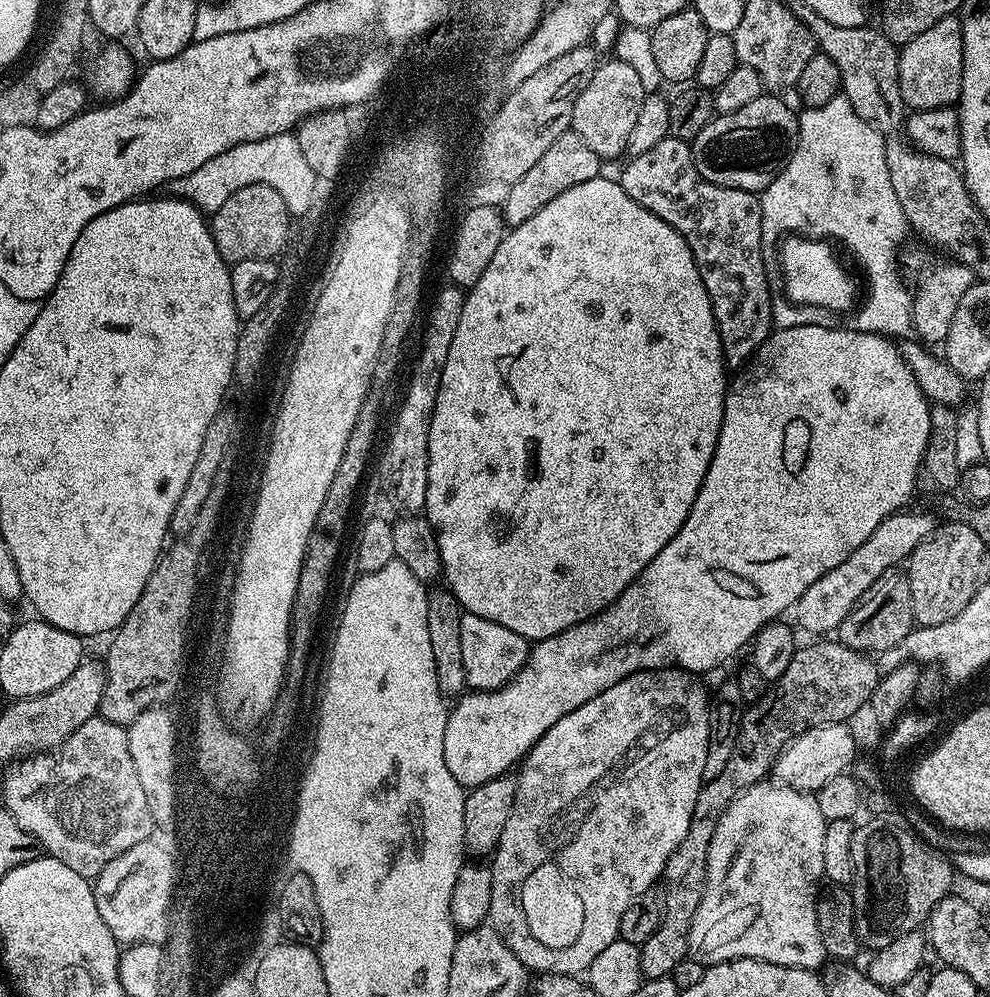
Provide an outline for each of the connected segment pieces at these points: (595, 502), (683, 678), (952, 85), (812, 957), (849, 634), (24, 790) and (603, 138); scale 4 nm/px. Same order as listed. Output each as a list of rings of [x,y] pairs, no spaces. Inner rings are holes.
[[[607,175],[595,176],[590,182],[582,182],[582,186],[570,186],[566,194],[558,194],[554,202],[546,202],[534,218],[522,222],[522,226],[505,231],[498,250],[494,250],[494,258],[490,258],[490,266],[482,273],[482,278],[472,288],[467,289],[462,306],[462,318],[458,318],[458,330],[454,330],[454,342],[450,342],[450,354],[446,354],[446,366],[442,366],[442,382],[438,386],[438,402],[434,402],[434,414],[430,418],[430,446],[428,447],[428,481],[426,482],[426,502],[422,509],[428,525],[434,530],[438,550],[442,554],[444,570],[443,579],[447,587],[455,594],[460,607],[475,616],[490,618],[490,622],[498,622],[498,626],[506,626],[506,630],[514,630],[514,634],[522,634],[529,642],[545,640],[554,634],[562,634],[562,630],[572,628],[576,624],[597,616],[611,604],[650,566],[654,558],[658,558],[658,550],[682,530],[682,522],[690,514],[694,506],[694,498],[698,498],[698,490],[706,478],[706,470],[710,470],[710,462],[714,458],[714,450],[718,446],[718,434],[724,417],[724,394],[730,387],[729,377],[724,377],[726,365],[722,354],[722,342],[718,334],[718,326],[714,318],[714,310],[710,296],[706,294],[706,286],[702,286],[702,274],[698,274],[698,266],[690,246],[662,218],[650,214],[615,179],[607,180]]]
[[[653,668],[650,672],[635,672],[633,676],[622,678],[622,682],[618,682],[614,686],[610,686],[610,690],[602,690],[602,694],[598,694],[598,698],[590,698],[590,702],[586,702],[586,706],[578,706],[578,710],[570,710],[570,714],[566,714],[562,718],[558,718],[558,722],[554,722],[554,726],[550,726],[550,730],[546,730],[546,734],[542,734],[542,738],[538,738],[536,745],[531,748],[528,755],[524,757],[518,768],[516,776],[516,793],[514,794],[514,810],[510,810],[510,819],[506,822],[506,830],[502,830],[502,838],[498,842],[496,851],[490,860],[492,870],[492,889],[490,890],[490,923],[493,928],[499,932],[503,938],[504,944],[510,946],[510,950],[514,950],[514,954],[523,962],[525,968],[536,974],[553,972],[554,974],[566,974],[567,976],[576,976],[577,974],[587,973],[588,967],[598,954],[605,950],[606,946],[614,942],[620,934],[620,923],[622,922],[622,914],[626,914],[626,910],[639,896],[644,892],[653,891],[652,884],[661,879],[664,875],[664,867],[670,858],[670,854],[674,854],[674,850],[678,850],[678,842],[682,842],[682,838],[686,838],[686,830],[690,830],[690,822],[694,818],[694,802],[698,802],[698,794],[700,788],[704,785],[704,771],[706,770],[706,754],[708,753],[708,705],[710,703],[709,693],[706,691],[705,685],[700,684],[695,675],[678,668]]]
[[[955,15],[934,22],[930,30],[922,30],[918,38],[899,49],[899,56],[898,82],[901,83],[901,96],[909,109],[925,112],[935,108],[951,108],[959,101],[962,90],[962,26]]]
[[[761,782],[739,792],[726,806],[714,838],[710,838],[710,854],[706,858],[708,880],[688,935],[688,956],[705,966],[727,960],[765,960],[778,966],[816,970],[825,963],[816,901],[824,880],[822,837],[826,835],[826,821],[813,793],[800,792],[779,782],[768,783]]]
[[[889,570],[878,578],[878,582],[874,582],[874,586],[870,586],[870,590],[866,590],[866,594],[862,594],[850,614],[846,614],[838,629],[838,640],[855,652],[879,654],[898,646],[913,627],[910,582],[903,571]]]
[[[99,714],[94,715],[86,722],[82,722],[82,726],[78,726],[78,730],[74,730],[74,734],[70,734],[70,738],[66,738],[66,742],[60,747],[52,749],[51,752],[37,752],[31,758],[17,759],[8,770],[9,772],[4,776],[3,807],[14,818],[14,822],[18,822],[18,826],[22,826],[22,830],[34,834],[34,838],[47,855],[53,856],[58,862],[66,862],[66,866],[70,866],[70,870],[74,870],[74,874],[85,878],[94,878],[104,869],[106,862],[114,862],[114,858],[118,858],[118,854],[130,850],[130,846],[138,846],[138,842],[149,839],[153,835],[154,821],[150,814],[150,806],[146,804],[146,793],[142,791],[142,781],[139,780],[138,770],[134,767],[134,758],[130,758],[128,730],[123,724],[105,720]]]
[[[617,58],[610,60],[597,65],[589,84],[576,98],[571,126],[571,131],[577,132],[582,142],[604,162],[627,153],[630,133],[634,131],[634,121],[638,119],[638,110],[646,95],[639,75],[629,63]]]

